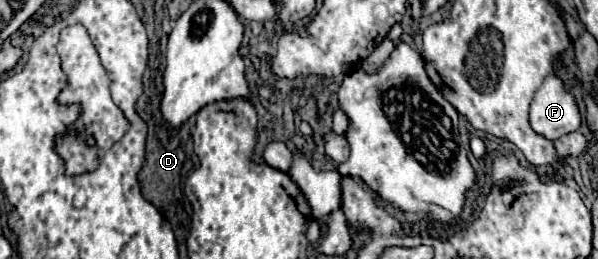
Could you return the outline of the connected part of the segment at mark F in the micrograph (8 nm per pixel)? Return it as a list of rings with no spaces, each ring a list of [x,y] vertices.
[[[557,73],[547,75],[531,103],[531,127],[555,141],[577,131],[579,123],[579,107],[575,97],[567,91],[565,81]]]

